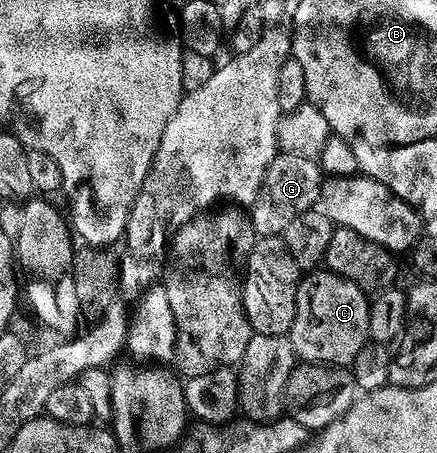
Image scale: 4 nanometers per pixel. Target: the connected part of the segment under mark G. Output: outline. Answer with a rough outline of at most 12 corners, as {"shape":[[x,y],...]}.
{"shape":[[278,153],[251,210],[281,236],[321,202],[314,159]]}

